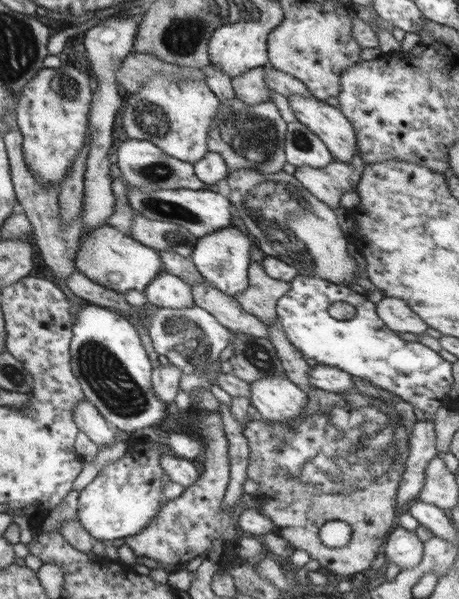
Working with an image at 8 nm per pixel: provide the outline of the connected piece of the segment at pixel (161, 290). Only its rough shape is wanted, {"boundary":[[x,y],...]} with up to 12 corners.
{"boundary":[[166,272],[145,295],[151,308],[194,306],[192,287]]}

